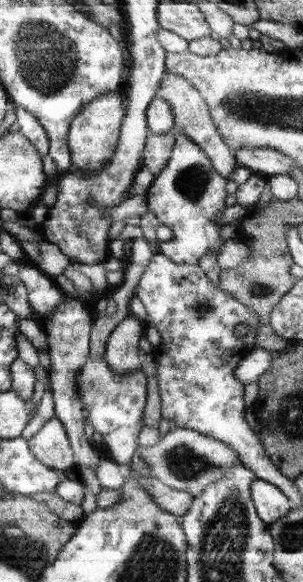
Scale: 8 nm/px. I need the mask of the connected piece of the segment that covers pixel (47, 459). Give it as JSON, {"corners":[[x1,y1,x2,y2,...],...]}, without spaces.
{"corners":[[58,418,48,420,28,444,32,454,44,466,62,473,74,473,77,468,75,456,70,446,68,435]]}

